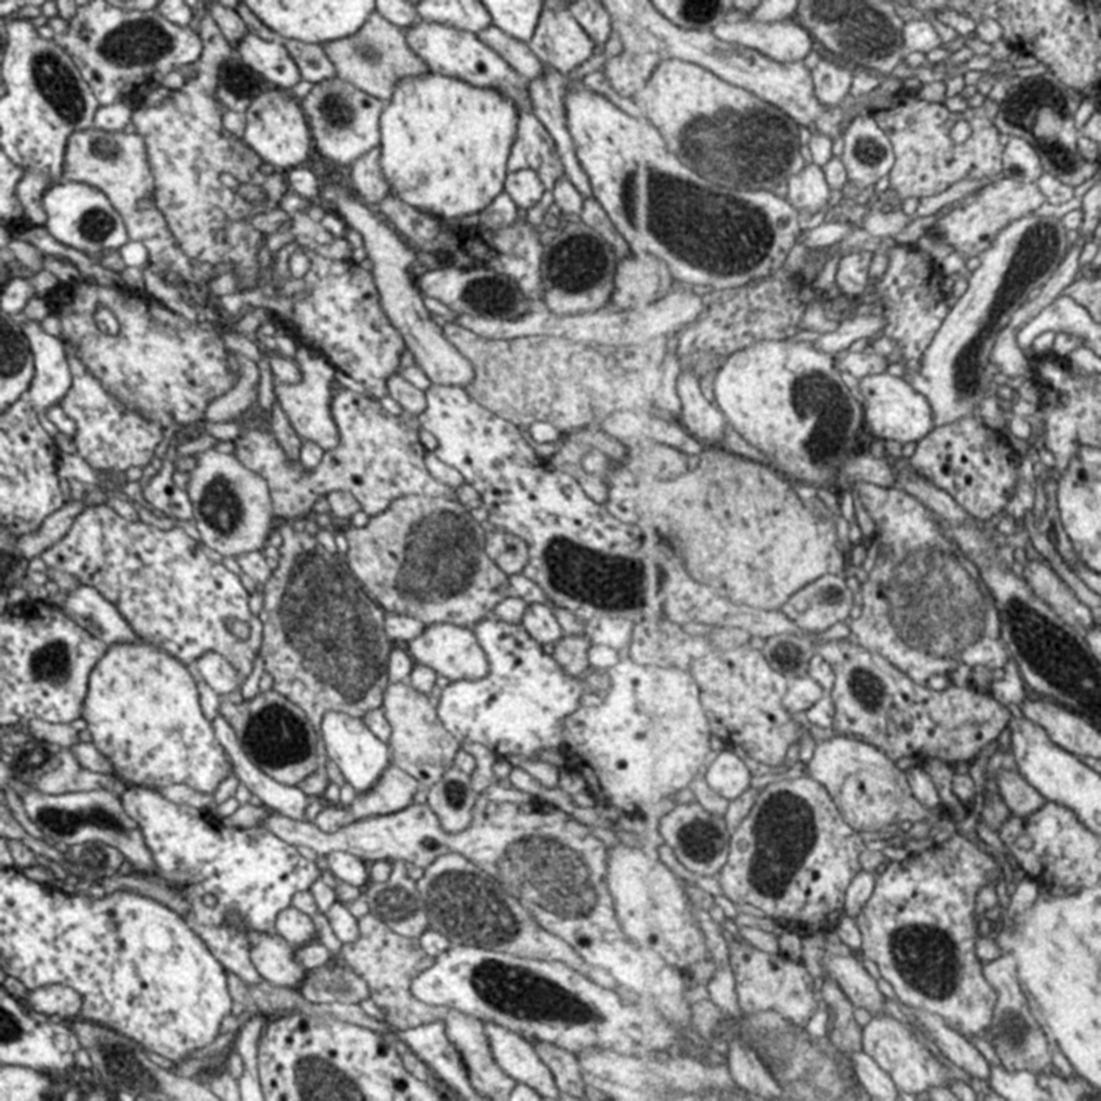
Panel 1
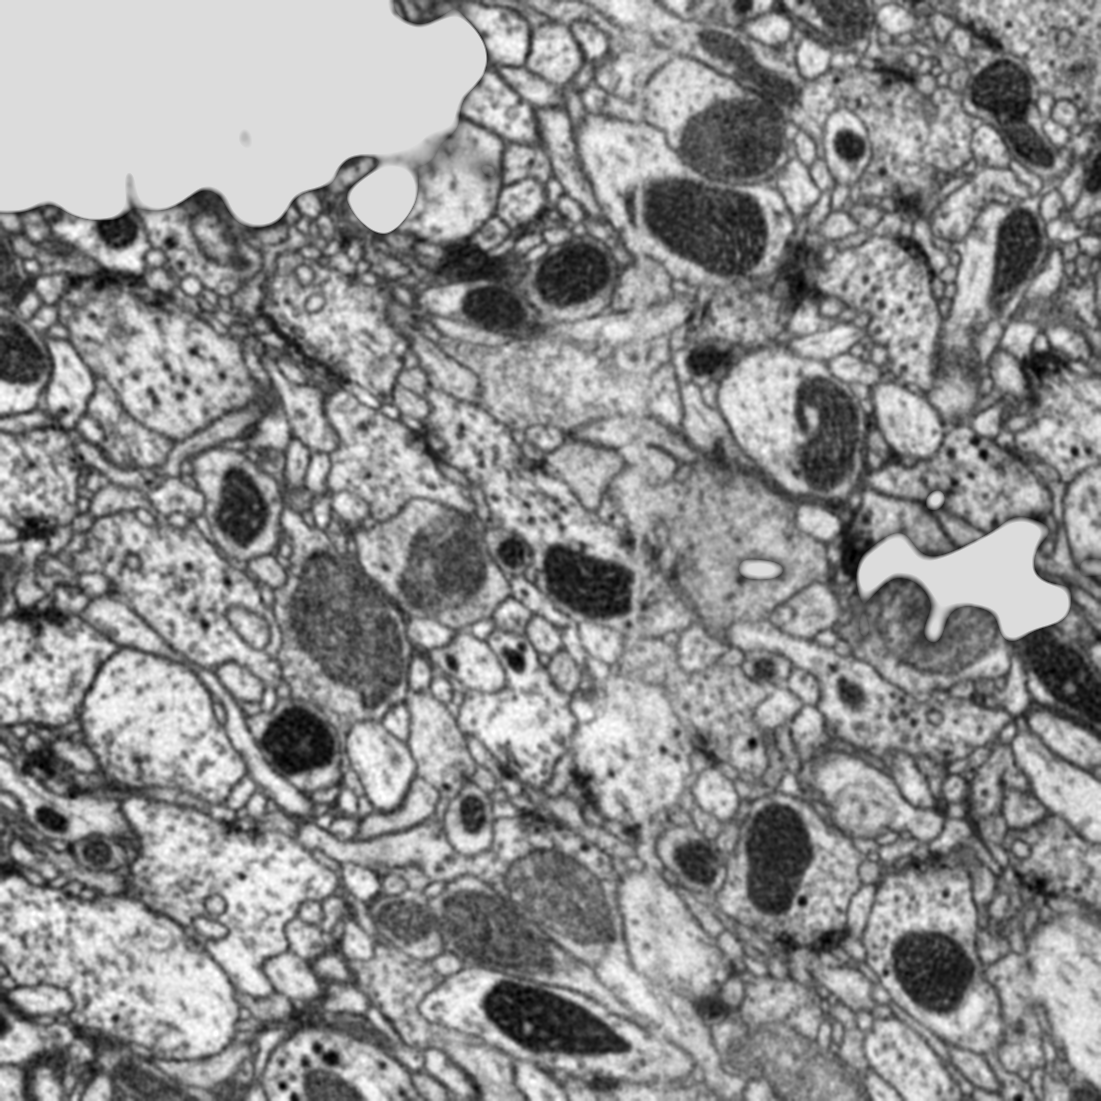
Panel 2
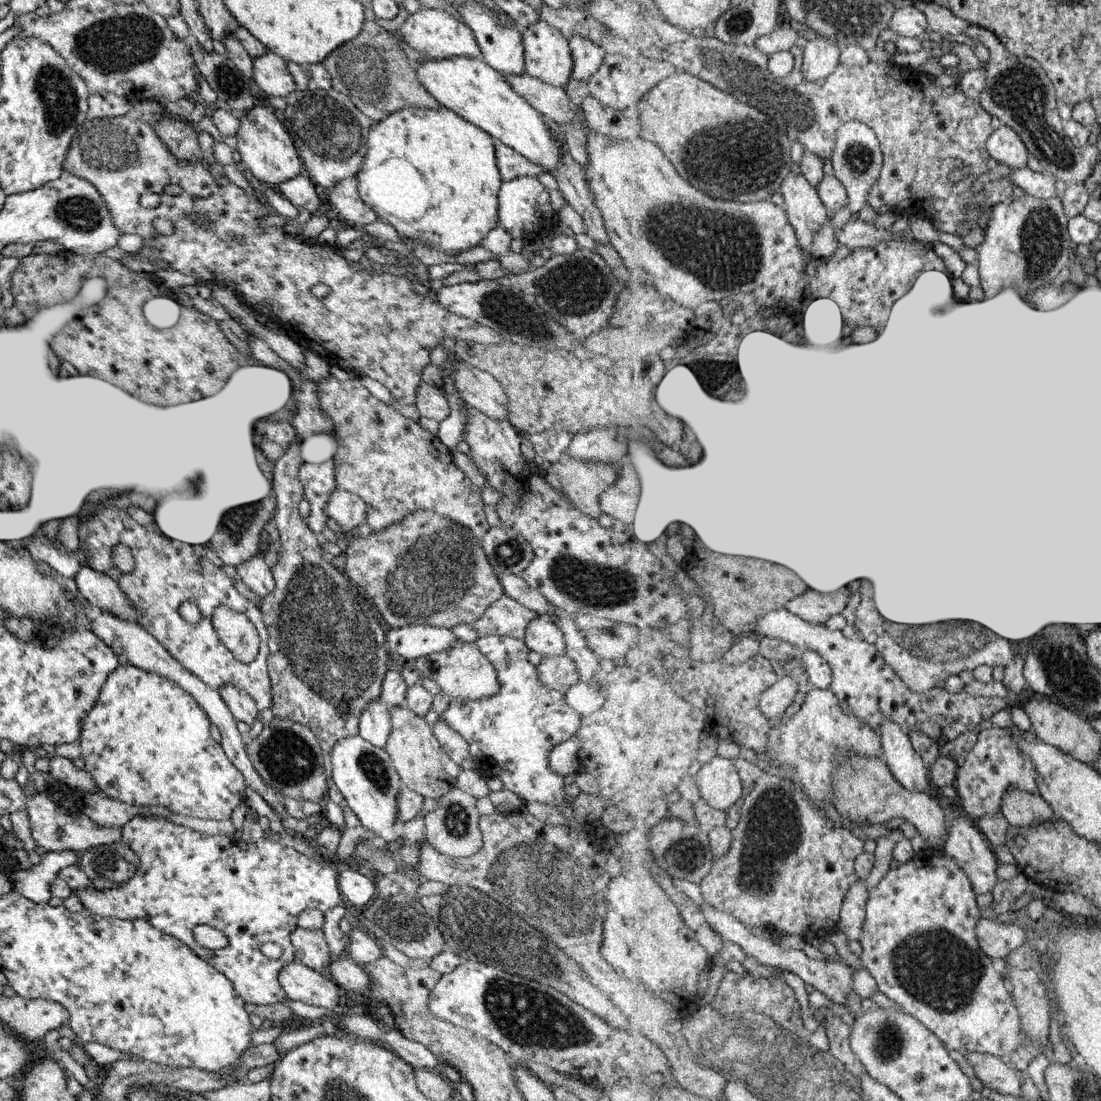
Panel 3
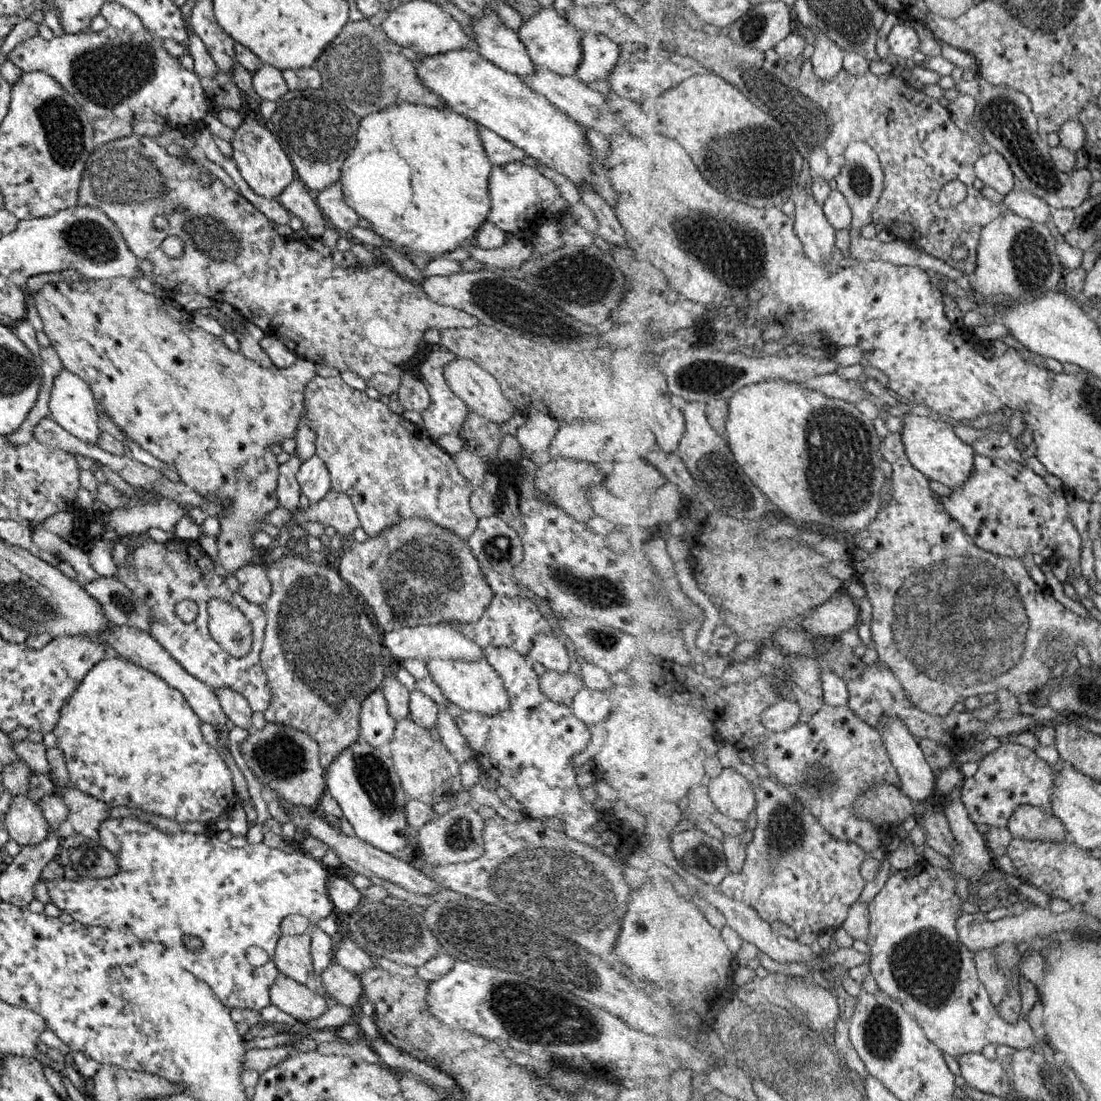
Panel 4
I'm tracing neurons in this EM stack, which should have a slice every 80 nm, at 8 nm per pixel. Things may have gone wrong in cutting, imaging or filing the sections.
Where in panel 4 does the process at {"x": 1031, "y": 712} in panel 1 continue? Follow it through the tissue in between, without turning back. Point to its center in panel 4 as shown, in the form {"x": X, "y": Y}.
{"x": 1092, "y": 755}

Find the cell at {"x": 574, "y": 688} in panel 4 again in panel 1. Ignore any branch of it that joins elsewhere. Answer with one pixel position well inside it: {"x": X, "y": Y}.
{"x": 570, "y": 653}

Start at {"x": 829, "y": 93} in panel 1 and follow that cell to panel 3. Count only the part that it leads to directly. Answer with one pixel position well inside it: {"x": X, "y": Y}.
{"x": 821, "y": 58}

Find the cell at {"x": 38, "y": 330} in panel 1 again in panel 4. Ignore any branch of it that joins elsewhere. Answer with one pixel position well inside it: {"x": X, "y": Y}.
{"x": 70, "y": 404}

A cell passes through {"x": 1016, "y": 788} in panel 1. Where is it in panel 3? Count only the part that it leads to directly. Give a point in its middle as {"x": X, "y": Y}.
{"x": 1021, "y": 808}

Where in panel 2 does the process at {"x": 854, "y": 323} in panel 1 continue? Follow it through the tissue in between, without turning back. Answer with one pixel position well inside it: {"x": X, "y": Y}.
{"x": 840, "y": 339}

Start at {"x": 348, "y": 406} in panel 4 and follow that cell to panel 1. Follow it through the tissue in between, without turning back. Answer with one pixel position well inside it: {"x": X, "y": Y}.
{"x": 378, "y": 459}

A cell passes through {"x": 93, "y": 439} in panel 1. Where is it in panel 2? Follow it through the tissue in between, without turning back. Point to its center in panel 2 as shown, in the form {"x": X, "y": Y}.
{"x": 126, "y": 445}

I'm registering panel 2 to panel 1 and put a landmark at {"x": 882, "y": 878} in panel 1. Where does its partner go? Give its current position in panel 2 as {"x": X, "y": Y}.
{"x": 882, "y": 888}

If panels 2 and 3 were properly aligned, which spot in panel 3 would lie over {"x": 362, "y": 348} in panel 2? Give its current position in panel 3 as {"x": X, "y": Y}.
{"x": 373, "y": 340}

